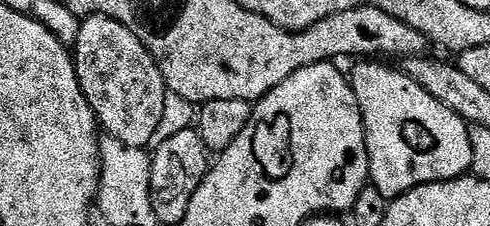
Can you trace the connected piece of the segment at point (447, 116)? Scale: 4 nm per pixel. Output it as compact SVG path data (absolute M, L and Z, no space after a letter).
M361 61L351 71L353 92L359 101L365 126L365 144L369 154L369 178L372 186L377 186L385 201L398 199L411 189L428 183L446 183L470 174L473 165L473 150L469 136L470 124L452 111L451 107L441 104L415 80L400 69L392 71L384 67L381 61Z

